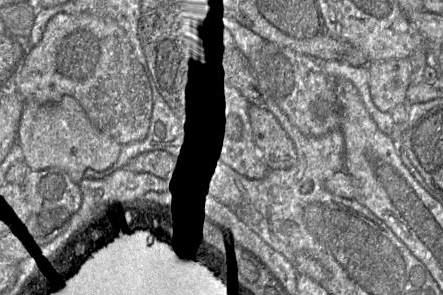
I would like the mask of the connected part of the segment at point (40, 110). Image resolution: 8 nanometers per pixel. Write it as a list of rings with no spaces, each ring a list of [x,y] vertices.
[[[70,96],[55,103],[26,102],[23,108],[17,141],[24,162],[32,171],[59,168],[79,184],[86,170],[96,172],[110,168],[118,159],[122,145],[101,132],[90,121],[81,105]]]

